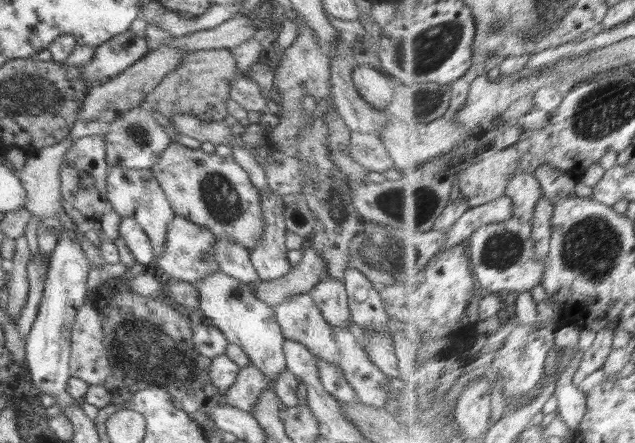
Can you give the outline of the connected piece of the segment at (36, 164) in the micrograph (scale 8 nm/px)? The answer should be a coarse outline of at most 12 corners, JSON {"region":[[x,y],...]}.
{"region":[[73,140],[41,148],[16,172],[27,189],[31,216],[57,215],[63,210],[59,169]]}

